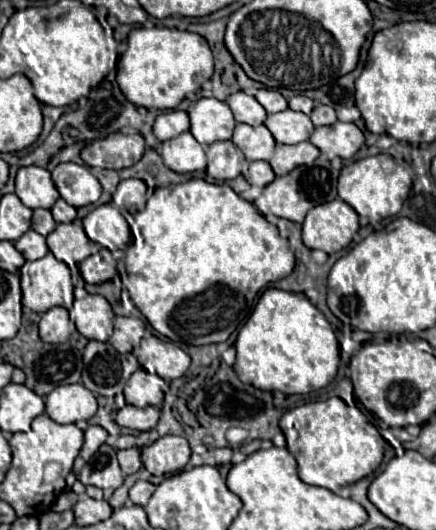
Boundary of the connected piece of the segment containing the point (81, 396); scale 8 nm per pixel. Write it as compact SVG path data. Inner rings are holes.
M80 382L58 386L46 396L46 414L58 424L90 420L96 414L96 408L96 396Z

